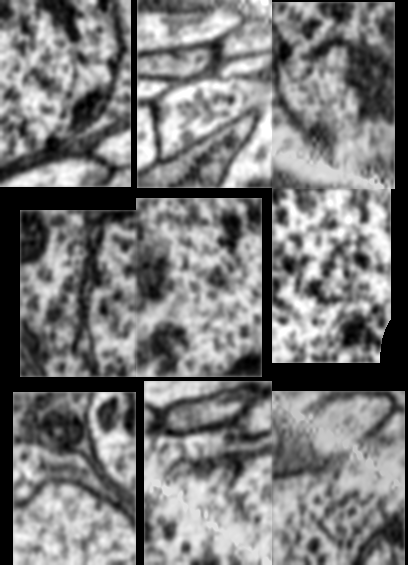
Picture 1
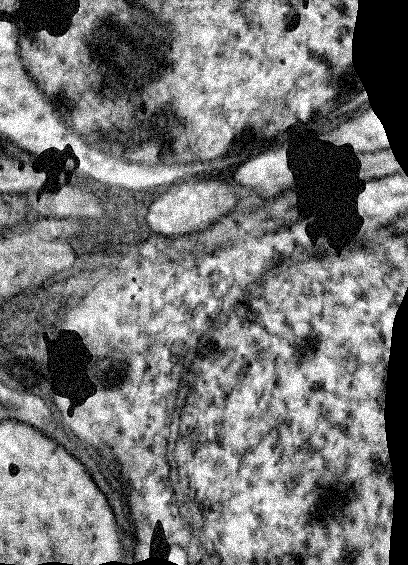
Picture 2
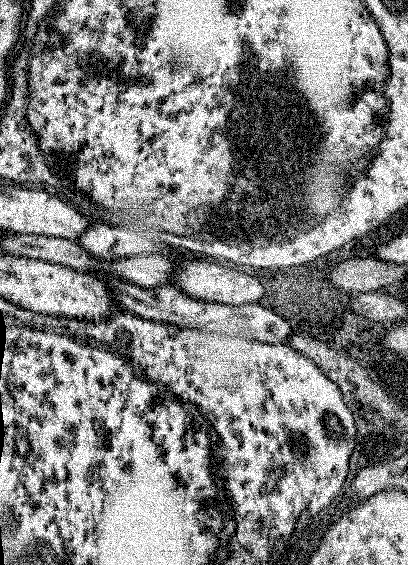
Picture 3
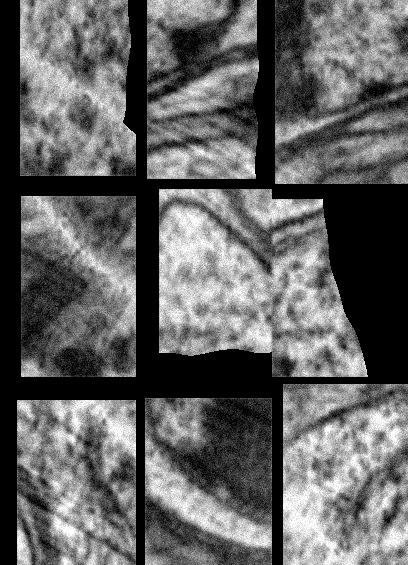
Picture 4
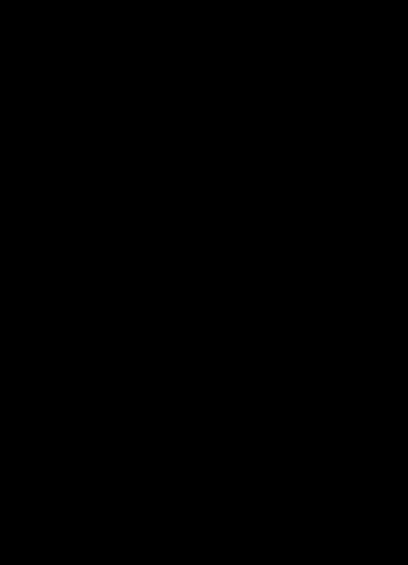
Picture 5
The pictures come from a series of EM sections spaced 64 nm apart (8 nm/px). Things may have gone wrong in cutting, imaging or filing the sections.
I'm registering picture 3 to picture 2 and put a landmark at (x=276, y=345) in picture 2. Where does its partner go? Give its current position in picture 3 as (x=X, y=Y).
(x=132, y=430)

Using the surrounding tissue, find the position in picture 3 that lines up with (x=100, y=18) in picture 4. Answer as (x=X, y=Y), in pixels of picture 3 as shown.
(x=40, y=525)

